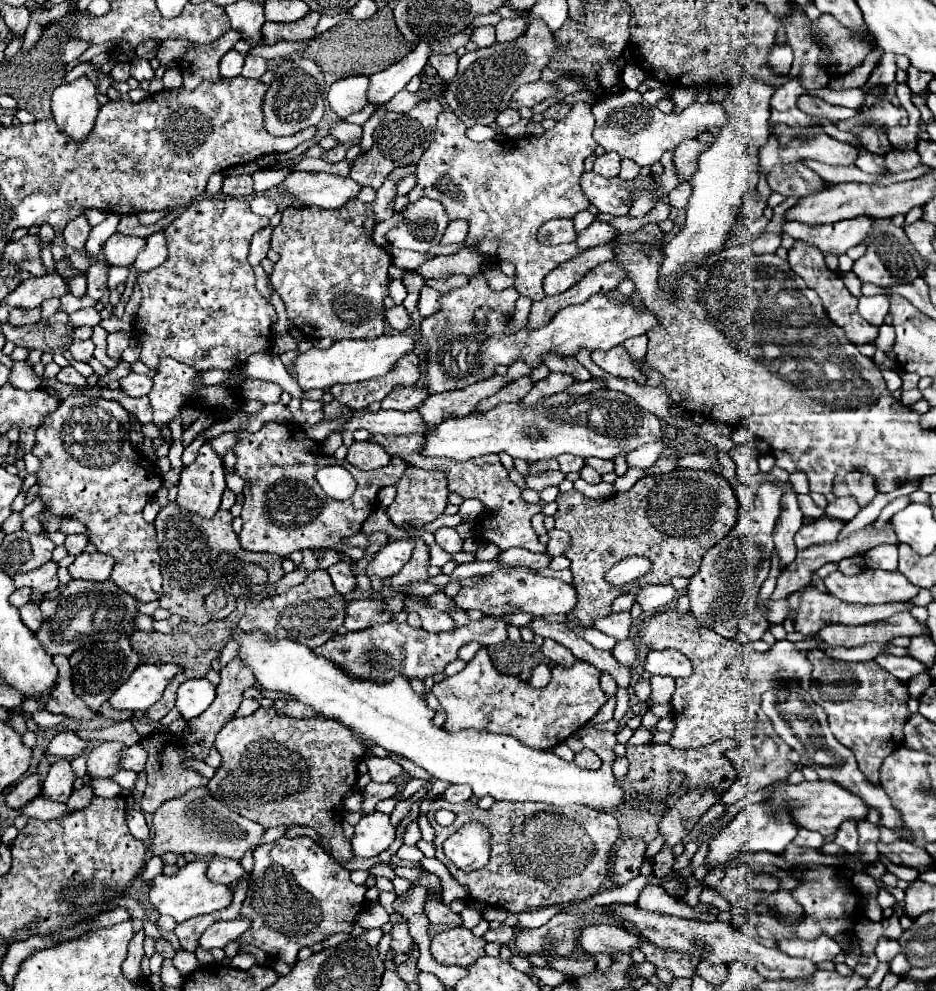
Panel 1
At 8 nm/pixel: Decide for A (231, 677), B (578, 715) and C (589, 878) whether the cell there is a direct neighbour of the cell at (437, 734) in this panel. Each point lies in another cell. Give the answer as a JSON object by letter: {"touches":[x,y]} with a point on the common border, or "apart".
{"A":{"touches":[247,667]},"B":{"touches":[498,733]},"C":{"touches":[554,805]}}

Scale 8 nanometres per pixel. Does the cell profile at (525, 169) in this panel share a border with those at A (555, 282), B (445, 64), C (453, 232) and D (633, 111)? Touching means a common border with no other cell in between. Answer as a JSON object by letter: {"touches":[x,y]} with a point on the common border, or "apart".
{"A":{"touches":[553,269]},"B":"apart","C":{"touches":[466,226]},"D":{"touches":[594,126]}}

